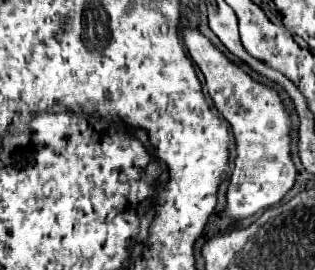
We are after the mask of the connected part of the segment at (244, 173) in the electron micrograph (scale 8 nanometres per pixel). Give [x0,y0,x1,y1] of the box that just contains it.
[183,29,297,219]

